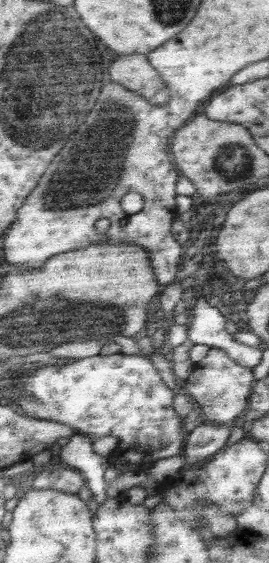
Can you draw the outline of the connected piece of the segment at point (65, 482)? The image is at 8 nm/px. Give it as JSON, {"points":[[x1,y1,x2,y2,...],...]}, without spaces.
{"points":[[45,450,32,457,33,489,56,489,72,494,86,486,86,478,81,470,62,464,51,464,51,451]]}

